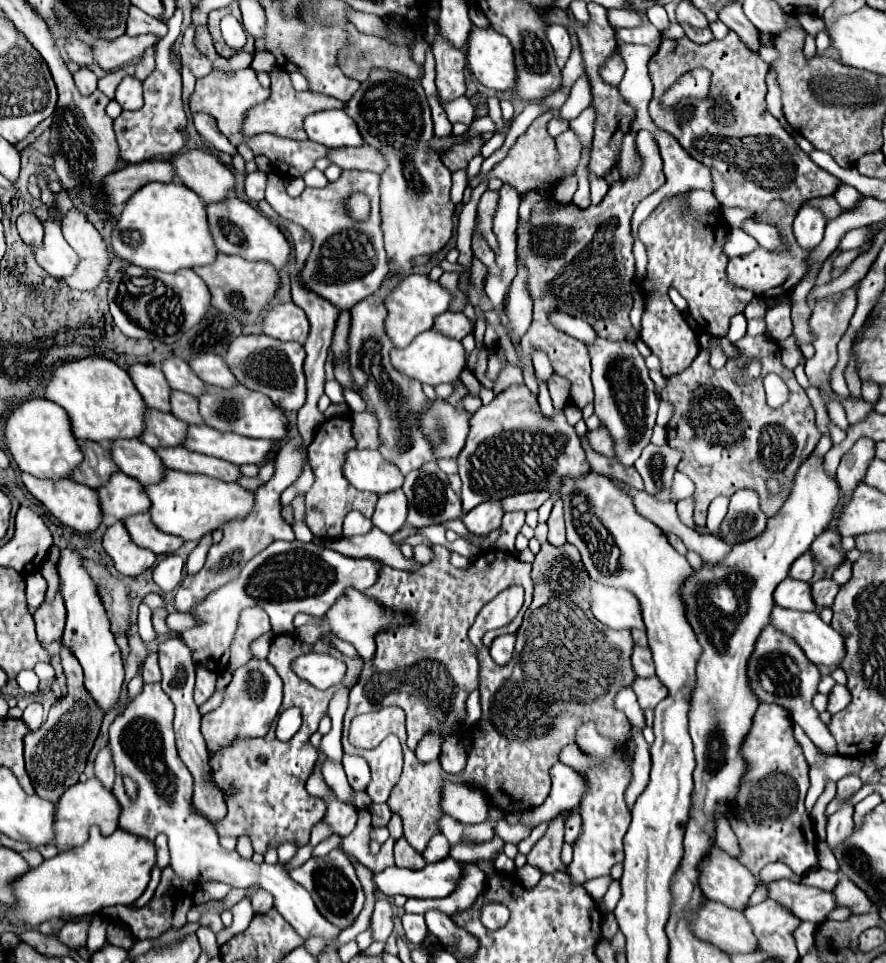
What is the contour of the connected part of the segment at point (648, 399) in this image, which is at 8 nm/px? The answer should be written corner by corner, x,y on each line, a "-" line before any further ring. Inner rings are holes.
594,339
592,343
586,343
586,347
592,359
596,415
616,441
616,457
620,459
620,463
634,465
644,445
650,443
652,427
656,423
656,413
660,405
656,387
648,377
646,363
634,343
628,341
614,343
608,339

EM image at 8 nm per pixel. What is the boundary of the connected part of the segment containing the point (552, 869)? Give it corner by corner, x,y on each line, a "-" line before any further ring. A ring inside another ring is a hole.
566,811
558,813
548,823
548,831
544,833
544,837
538,839
528,855
528,863
540,867
544,873
556,873
566,869
560,859
560,849
564,845
564,815

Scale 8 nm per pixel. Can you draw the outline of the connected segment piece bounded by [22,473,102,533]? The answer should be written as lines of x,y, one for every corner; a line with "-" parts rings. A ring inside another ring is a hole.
22,473
22,483
62,525
72,527
74,531
80,533
92,533
102,525
102,509
100,509
98,493
94,489
88,489
86,485
80,485
72,479
48,481
48,479
36,479
28,473

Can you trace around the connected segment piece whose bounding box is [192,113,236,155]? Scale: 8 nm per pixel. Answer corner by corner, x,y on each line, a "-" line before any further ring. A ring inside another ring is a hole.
194,113
192,119
194,119
194,125
196,125
196,131
208,143
212,143
218,151
224,151
224,153
230,153
230,155
236,153
236,147
220,133
220,129
216,127
216,119
212,115
208,115
208,113

